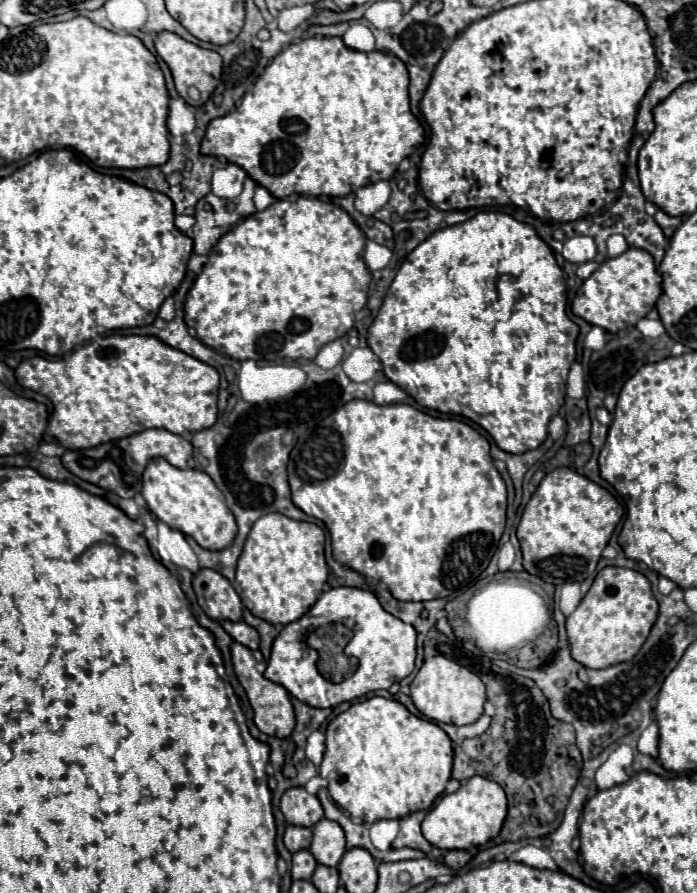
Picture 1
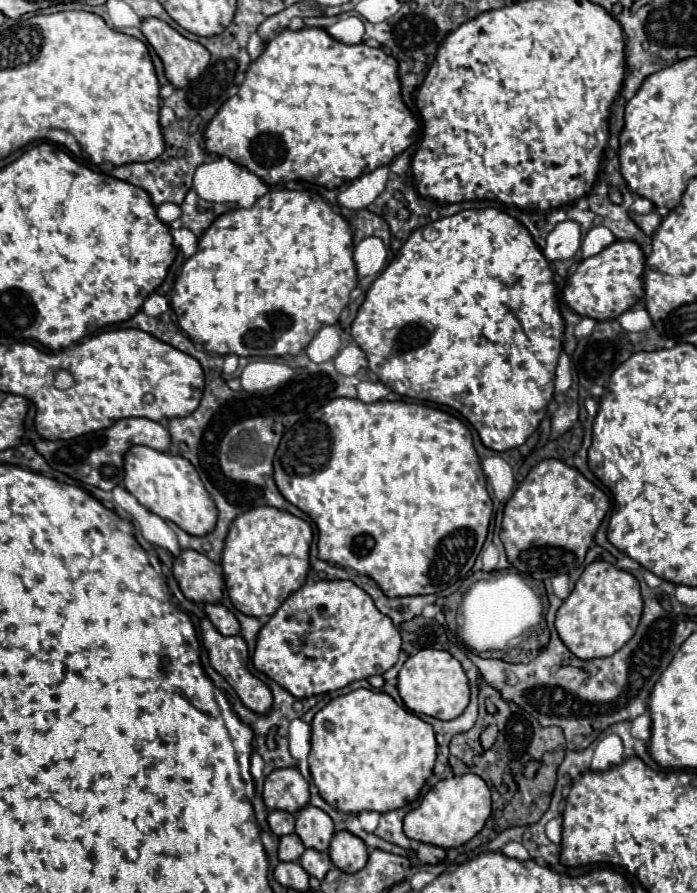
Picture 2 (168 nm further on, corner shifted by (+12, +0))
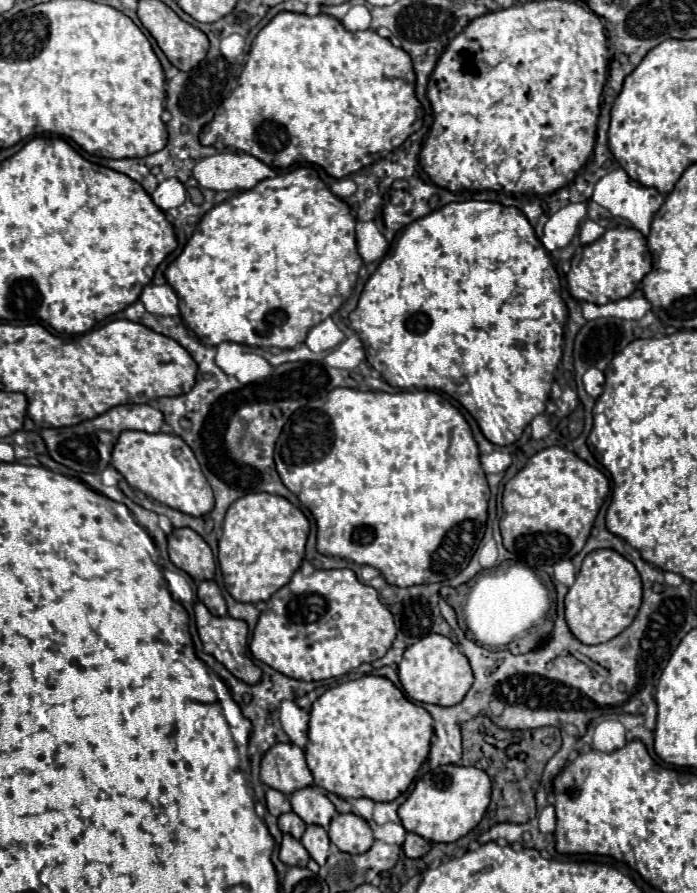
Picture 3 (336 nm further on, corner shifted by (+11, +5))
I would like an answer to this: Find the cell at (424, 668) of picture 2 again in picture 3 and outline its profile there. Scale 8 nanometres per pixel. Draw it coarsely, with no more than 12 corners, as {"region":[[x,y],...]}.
{"region":[[441,634],[403,654],[399,680],[423,704],[455,706],[473,684],[469,660]]}

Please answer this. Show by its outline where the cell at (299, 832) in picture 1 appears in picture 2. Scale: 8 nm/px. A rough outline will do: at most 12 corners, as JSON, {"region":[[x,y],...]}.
{"region":[[270,811],[268,825],[276,837],[294,833],[294,815]]}

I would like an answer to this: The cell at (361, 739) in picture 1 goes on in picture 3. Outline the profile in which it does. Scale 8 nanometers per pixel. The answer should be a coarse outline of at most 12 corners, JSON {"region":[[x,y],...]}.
{"region":[[381,676],[309,712],[307,766],[339,798],[393,802],[431,714]]}

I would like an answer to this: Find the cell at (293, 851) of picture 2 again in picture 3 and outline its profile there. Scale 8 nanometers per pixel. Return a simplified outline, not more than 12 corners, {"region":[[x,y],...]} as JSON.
{"region":[[295,812],[279,816],[279,830],[301,840],[305,828]]}

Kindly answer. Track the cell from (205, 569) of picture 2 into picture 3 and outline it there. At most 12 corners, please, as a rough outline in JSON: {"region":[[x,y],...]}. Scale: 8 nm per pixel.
{"region":[[191,528],[171,532],[169,558],[195,582],[213,580],[213,552]]}

